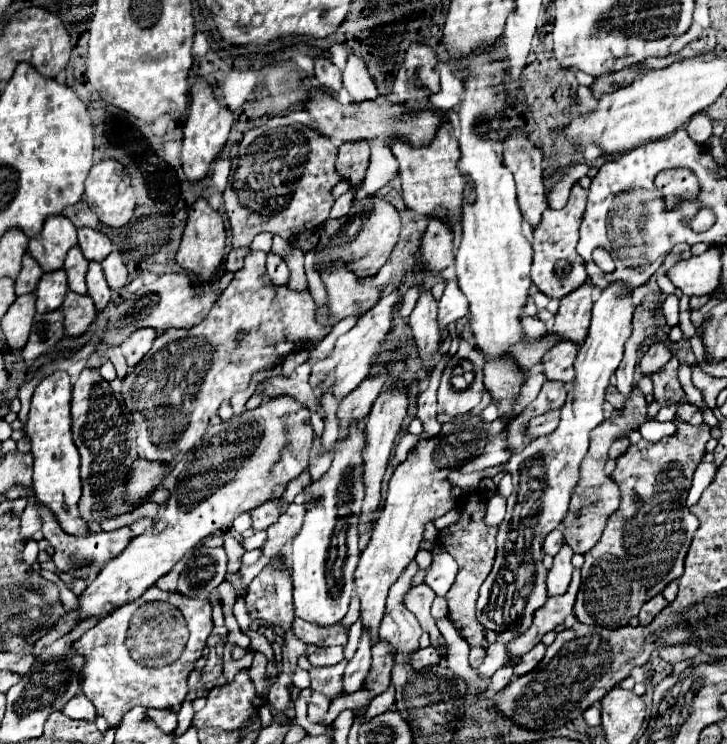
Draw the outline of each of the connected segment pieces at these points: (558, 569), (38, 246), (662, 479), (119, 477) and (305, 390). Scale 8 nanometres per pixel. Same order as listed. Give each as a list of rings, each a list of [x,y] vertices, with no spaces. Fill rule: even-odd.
[[[567,543],[561,545],[561,551],[553,557],[553,567],[547,573],[547,593],[553,595],[563,595],[571,583],[571,573],[573,573],[573,565],[571,565],[571,557],[573,557],[573,549],[569,549]]]
[[[53,215],[45,219],[41,233],[29,241],[29,253],[37,259],[43,271],[55,271],[63,267],[67,251],[75,245],[75,225],[65,215]]]
[[[673,421],[677,425],[675,437],[663,437],[661,441],[649,443],[639,441],[639,447],[631,445],[619,459],[613,471],[613,479],[621,491],[621,505],[609,517],[601,539],[591,551],[585,553],[585,563],[581,567],[581,587],[575,601],[575,617],[587,625],[599,625],[607,629],[617,629],[627,625],[631,617],[637,617],[641,605],[661,593],[665,585],[679,579],[683,573],[683,559],[691,545],[693,533],[699,527],[697,517],[683,509],[687,491],[691,487],[691,477],[705,455],[705,445],[711,439],[709,425],[689,425],[685,421]]]
[[[85,367],[83,371],[81,371],[81,375],[79,375],[79,379],[77,379],[77,383],[73,385],[73,401],[71,401],[71,417],[73,417],[73,441],[75,441],[75,445],[77,445],[77,449],[79,449],[79,455],[81,455],[81,481],[83,481],[83,495],[81,495],[81,501],[79,501],[79,513],[81,513],[81,519],[83,521],[97,521],[97,519],[101,519],[101,517],[115,517],[115,515],[121,515],[121,513],[127,513],[127,511],[131,511],[131,509],[127,509],[125,505],[123,505],[123,499],[125,499],[125,489],[123,489],[123,485],[125,485],[125,479],[127,479],[127,473],[129,473],[129,467],[131,467],[131,461],[139,455],[139,449],[137,449],[137,445],[133,443],[133,441],[127,441],[127,425],[129,425],[129,411],[127,411],[127,405],[125,405],[125,399],[121,397],[121,393],[119,391],[115,391],[115,389],[111,389],[111,385],[99,375],[99,371],[95,371],[95,369],[91,369],[91,367]]]
[[[303,363],[289,377],[271,377],[263,385],[263,395],[265,397],[291,395],[297,401],[301,401],[305,407],[309,407],[311,411],[319,411],[323,415],[321,403],[315,399],[311,385],[309,385],[309,373],[311,373],[311,367]]]

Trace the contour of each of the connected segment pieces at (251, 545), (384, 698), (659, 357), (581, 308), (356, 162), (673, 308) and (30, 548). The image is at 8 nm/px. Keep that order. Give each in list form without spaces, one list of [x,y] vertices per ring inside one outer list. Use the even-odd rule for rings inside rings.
[[[257,531],[253,537],[241,541],[241,545],[243,545],[245,549],[259,549],[259,547],[263,547],[265,539],[267,539],[267,533],[265,533],[265,531]]]
[[[389,685],[389,689],[383,695],[377,695],[369,703],[367,713],[365,713],[365,721],[369,721],[369,719],[373,719],[373,717],[377,717],[377,715],[381,715],[385,711],[389,711],[393,707],[393,703],[395,703],[395,689],[393,689],[393,685]]]
[[[655,341],[653,345],[649,345],[649,349],[643,353],[641,357],[641,371],[645,375],[653,375],[655,371],[659,371],[667,361],[671,359],[671,351],[665,343]]]
[[[587,281],[585,285],[577,287],[569,297],[561,299],[561,307],[555,315],[555,325],[553,333],[561,339],[569,339],[577,345],[583,343],[589,321],[591,321],[591,283]]]
[[[347,141],[337,153],[337,171],[357,187],[369,165],[369,141]]]
[[[667,295],[667,299],[663,301],[663,315],[669,327],[677,325],[679,321],[679,297],[677,295]]]
[[[29,539],[25,549],[23,549],[23,563],[27,565],[33,565],[37,561],[37,553],[39,553],[39,547],[37,547],[37,541]]]

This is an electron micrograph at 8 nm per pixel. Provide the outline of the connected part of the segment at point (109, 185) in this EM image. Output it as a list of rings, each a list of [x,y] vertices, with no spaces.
[[[105,159],[93,165],[85,181],[83,199],[107,227],[123,227],[133,217],[135,195],[131,177],[115,159]]]

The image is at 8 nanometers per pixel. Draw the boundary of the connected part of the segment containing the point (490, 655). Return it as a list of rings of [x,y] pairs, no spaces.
[[[496,632],[496,635],[497,642],[489,645],[483,664],[478,667],[478,673],[481,677],[491,678],[506,663],[506,650],[501,633]]]

